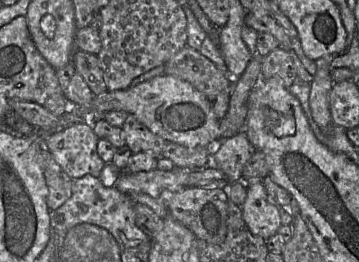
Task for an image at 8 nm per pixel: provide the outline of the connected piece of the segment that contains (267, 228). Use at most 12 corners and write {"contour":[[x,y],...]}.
{"contour":[[262,182],[246,183],[243,220],[266,240],[282,226]]}

